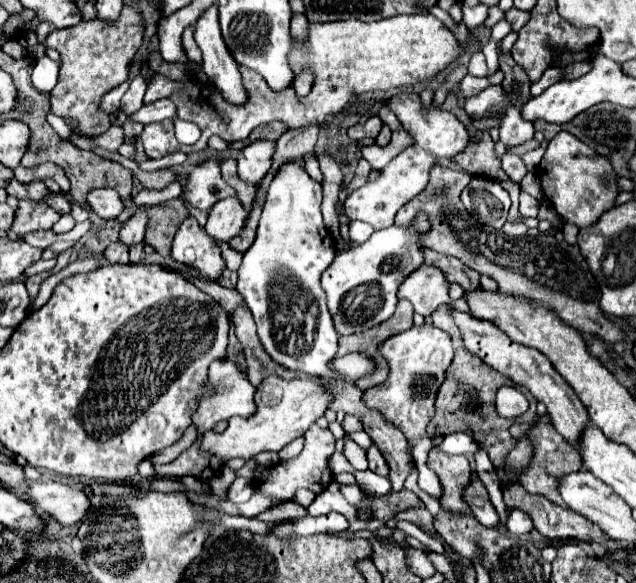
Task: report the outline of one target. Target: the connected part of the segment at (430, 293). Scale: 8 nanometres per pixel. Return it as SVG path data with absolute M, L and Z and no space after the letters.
M420 266L412 276L404 280L398 288L398 300L408 300L414 306L414 312L430 316L440 304L450 302L448 298L448 280L436 266Z

